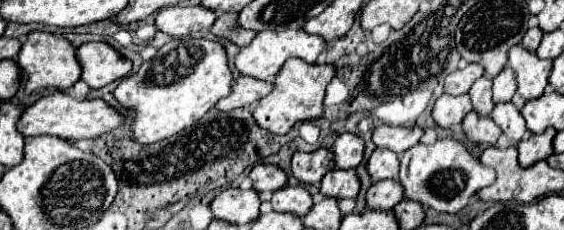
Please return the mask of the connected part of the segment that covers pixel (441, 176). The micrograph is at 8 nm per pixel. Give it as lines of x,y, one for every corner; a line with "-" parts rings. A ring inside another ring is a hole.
443,137
437,139
433,145
417,143
409,151
405,151
405,155
401,157
399,181
405,187
405,199
413,199
425,209
433,207
435,211
443,213
457,213
479,189
495,181
495,171
473,157
465,143
453,137

